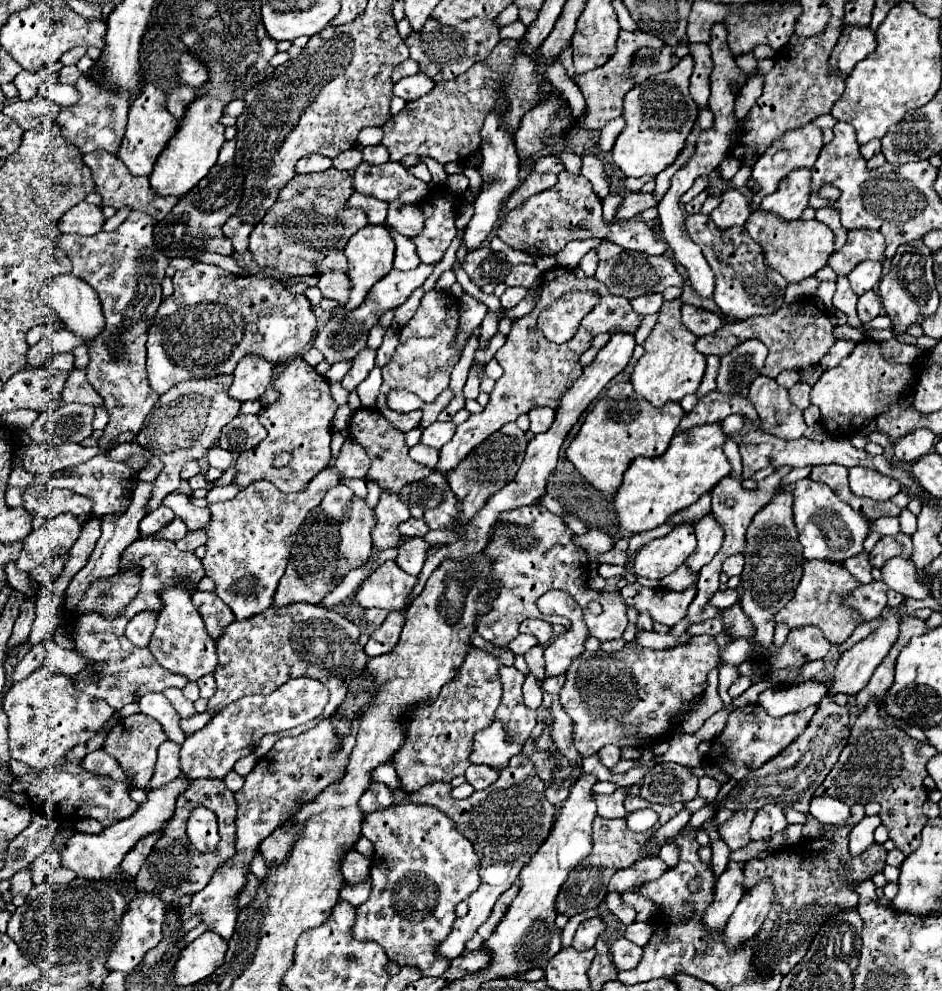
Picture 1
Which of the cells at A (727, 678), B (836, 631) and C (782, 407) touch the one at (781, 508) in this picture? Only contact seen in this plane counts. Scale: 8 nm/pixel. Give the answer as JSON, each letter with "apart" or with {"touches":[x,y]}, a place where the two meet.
{"A":{"touches":[729,663]},"B":{"touches":[791,596]},"C":"apart"}

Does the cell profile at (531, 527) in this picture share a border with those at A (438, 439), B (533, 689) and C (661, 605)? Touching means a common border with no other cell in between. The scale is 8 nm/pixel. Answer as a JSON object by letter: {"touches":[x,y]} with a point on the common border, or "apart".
{"A":"apart","B":"apart","C":{"touches":[622,599]}}

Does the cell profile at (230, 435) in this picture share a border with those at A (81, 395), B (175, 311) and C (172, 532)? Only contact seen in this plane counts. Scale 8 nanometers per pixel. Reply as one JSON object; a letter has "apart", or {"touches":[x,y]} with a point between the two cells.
{"A":"apart","B":"apart","C":"apart"}

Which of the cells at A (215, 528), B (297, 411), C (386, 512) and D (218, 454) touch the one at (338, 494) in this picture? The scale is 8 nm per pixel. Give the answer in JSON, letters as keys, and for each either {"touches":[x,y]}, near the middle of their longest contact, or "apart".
{"A":{"touches":[325,493]},"B":"apart","C":"apart","D":"apart"}

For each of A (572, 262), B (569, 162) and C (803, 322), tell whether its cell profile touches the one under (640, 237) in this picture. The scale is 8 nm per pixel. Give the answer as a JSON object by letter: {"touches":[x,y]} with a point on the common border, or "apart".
{"A":{"touches":[578,239]},"B":{"touches":[571,171]},"C":"apart"}

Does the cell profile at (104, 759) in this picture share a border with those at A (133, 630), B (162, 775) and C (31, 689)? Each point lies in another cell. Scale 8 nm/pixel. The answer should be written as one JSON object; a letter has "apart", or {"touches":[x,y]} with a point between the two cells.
{"A":"apart","B":"apart","C":{"touches":[100,774]}}

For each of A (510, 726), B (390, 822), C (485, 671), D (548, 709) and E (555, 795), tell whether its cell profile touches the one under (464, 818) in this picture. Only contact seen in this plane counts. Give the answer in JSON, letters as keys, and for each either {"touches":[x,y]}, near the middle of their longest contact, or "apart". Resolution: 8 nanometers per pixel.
{"A":{"touches":[508,761]},"B":{"touches":[458,830]},"C":{"touches":[422,787]},"D":{"touches":[534,768]},"E":{"touches":[549,801]}}

